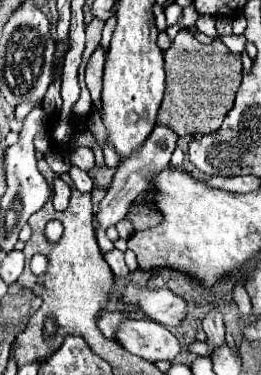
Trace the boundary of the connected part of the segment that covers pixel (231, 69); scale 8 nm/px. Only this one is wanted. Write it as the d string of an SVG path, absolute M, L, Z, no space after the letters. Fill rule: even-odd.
M187 29L179 31L177 37L173 39L171 47L165 51L165 73L167 73L167 79L165 79L165 97L163 97L159 115L157 115L157 123L159 125L167 125L177 135L213 133L215 129L221 127L225 115L233 107L235 93L239 89L241 75L243 75L242 69L241 57L231 53L221 41L213 41L211 45L203 45L203 43L195 41L191 31L187 31Z

